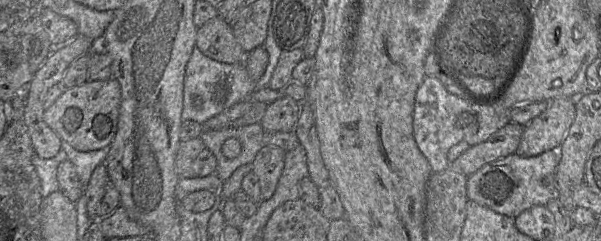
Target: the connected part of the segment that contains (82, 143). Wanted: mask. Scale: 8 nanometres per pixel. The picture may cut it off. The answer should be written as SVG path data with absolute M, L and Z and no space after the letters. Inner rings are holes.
M111 77L107 80L86 81L64 89L61 96L44 111L44 122L74 149L82 152L109 147L118 125L121 86Z

